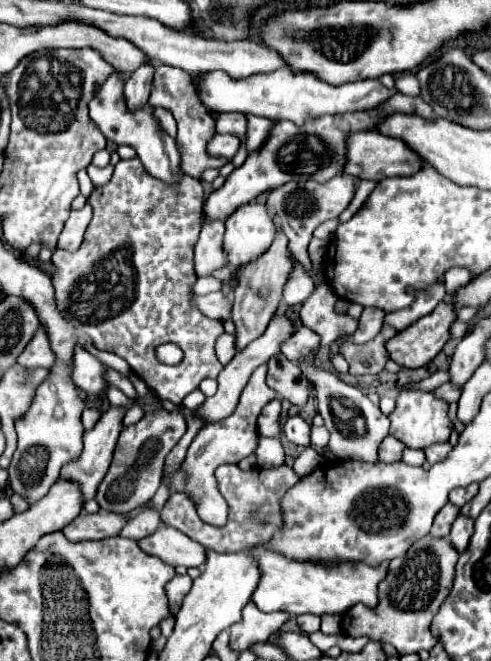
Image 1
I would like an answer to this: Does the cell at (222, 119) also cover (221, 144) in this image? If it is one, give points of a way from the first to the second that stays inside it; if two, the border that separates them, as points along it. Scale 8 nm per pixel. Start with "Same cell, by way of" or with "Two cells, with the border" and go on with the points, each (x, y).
Two cells, with the border (216, 133), (235, 134), (235, 136), (238, 136), (243, 141)

